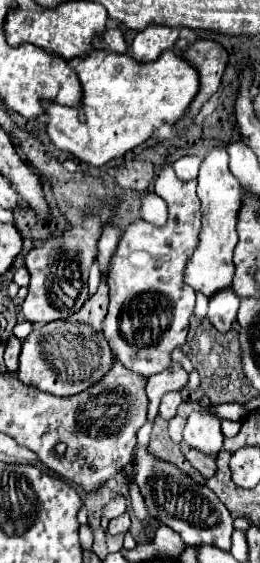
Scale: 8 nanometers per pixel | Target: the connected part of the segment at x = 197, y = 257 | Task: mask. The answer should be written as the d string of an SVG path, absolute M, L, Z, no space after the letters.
M211 148L199 168L197 196L201 200L201 238L197 250L191 254L185 268L185 282L197 292L211 298L213 294L225 290L233 282L233 250L237 246L237 214L241 208L241 186L233 178L229 166L229 154L225 148Z

